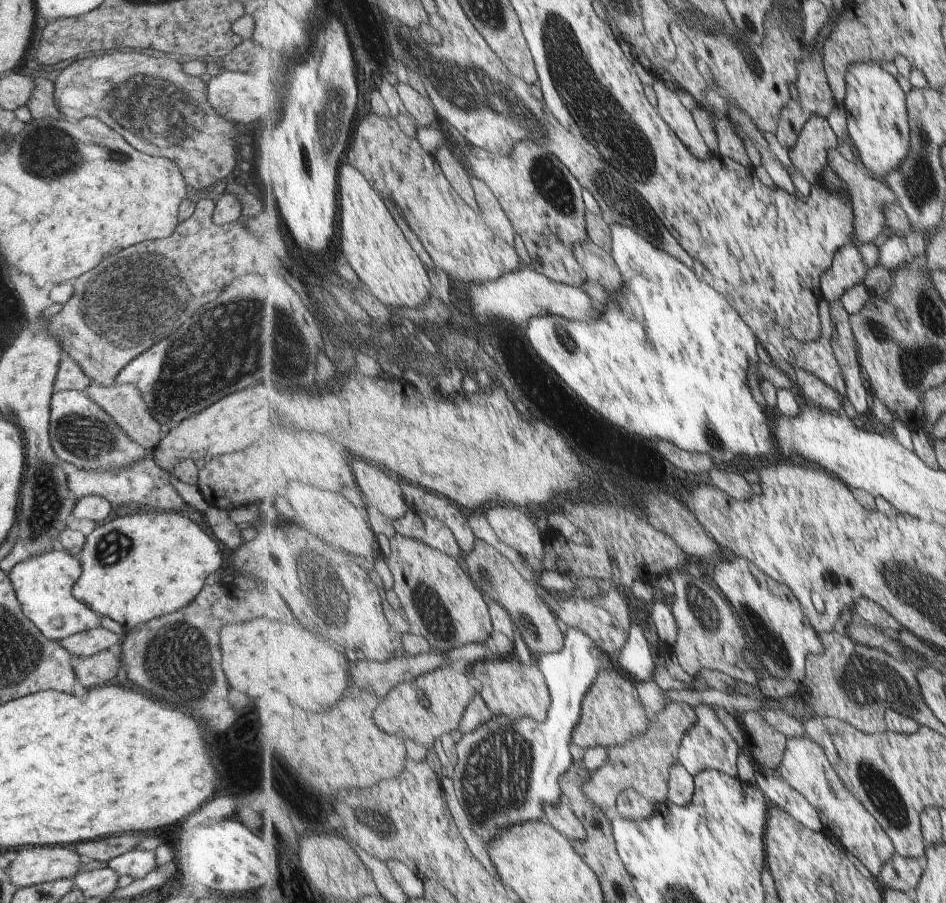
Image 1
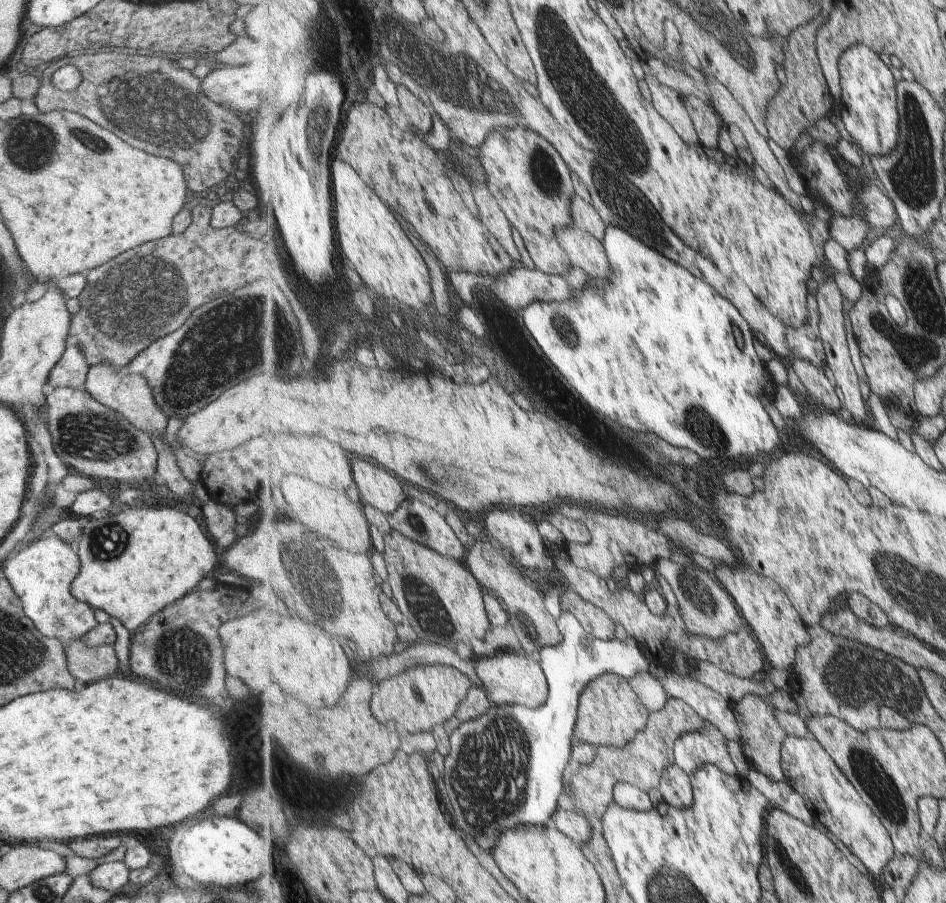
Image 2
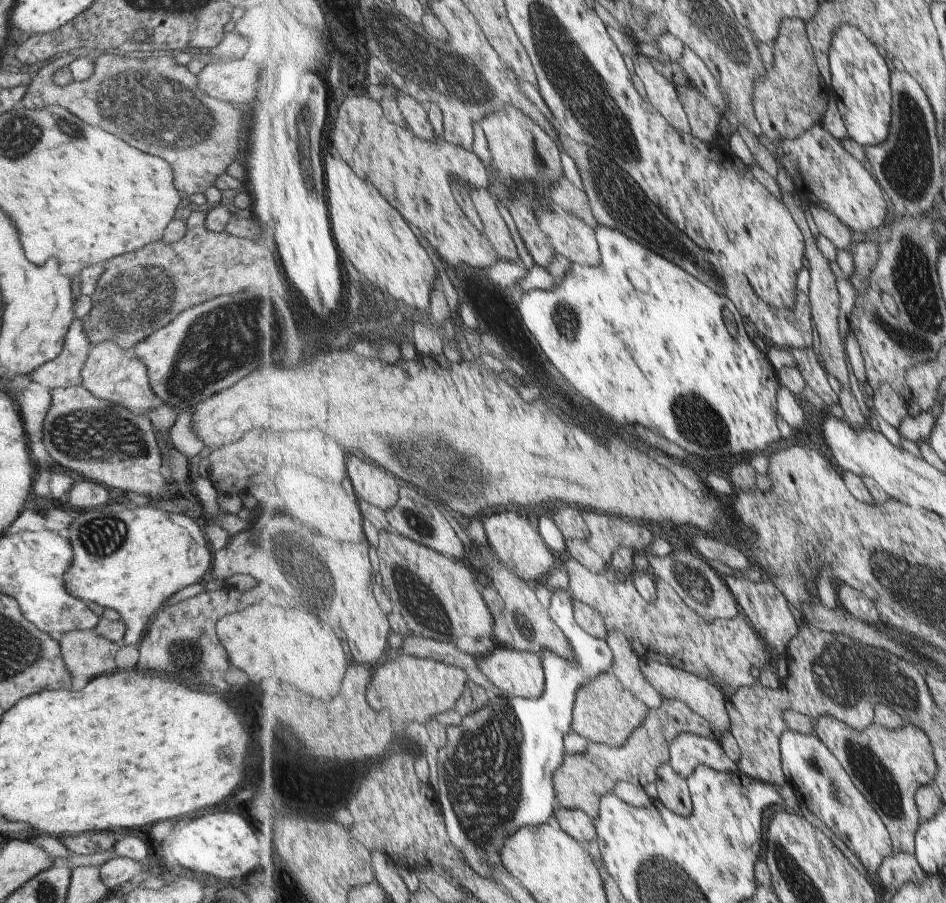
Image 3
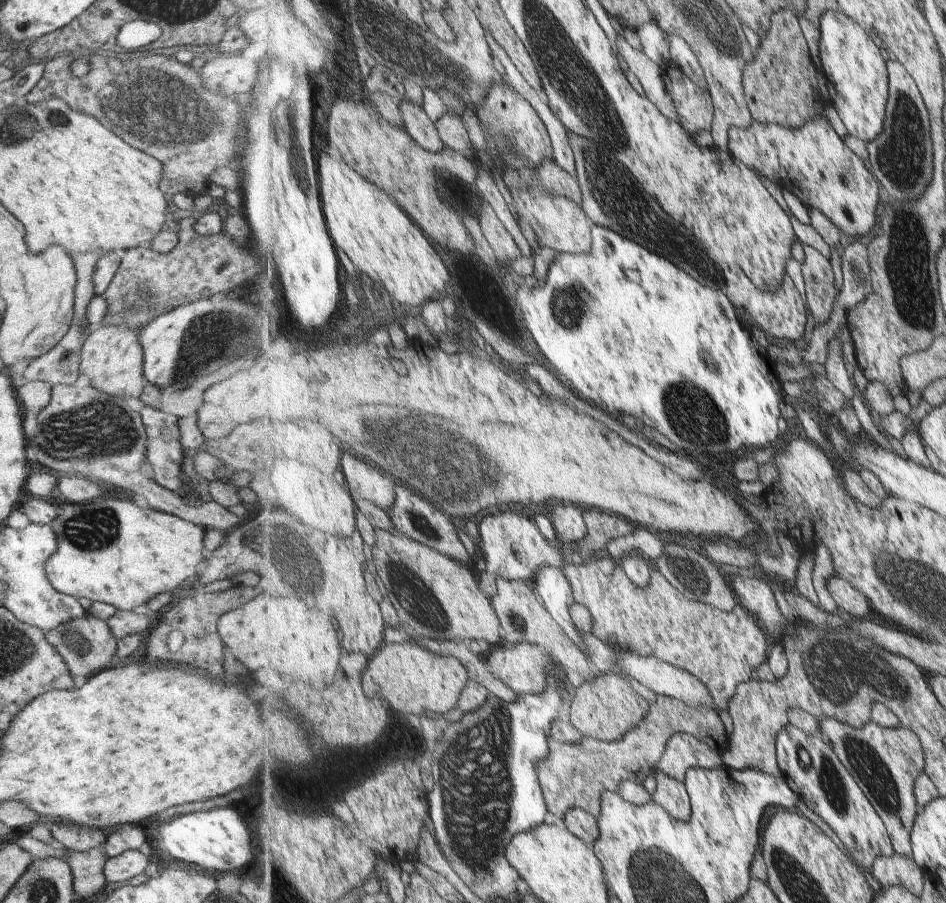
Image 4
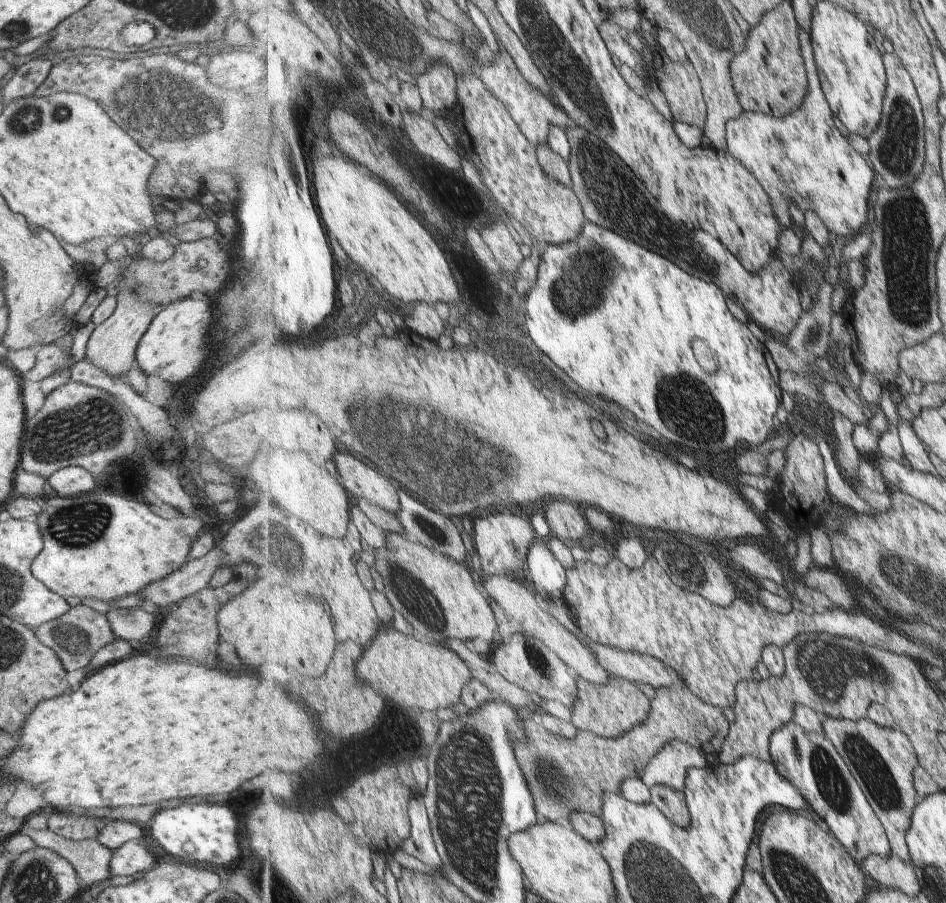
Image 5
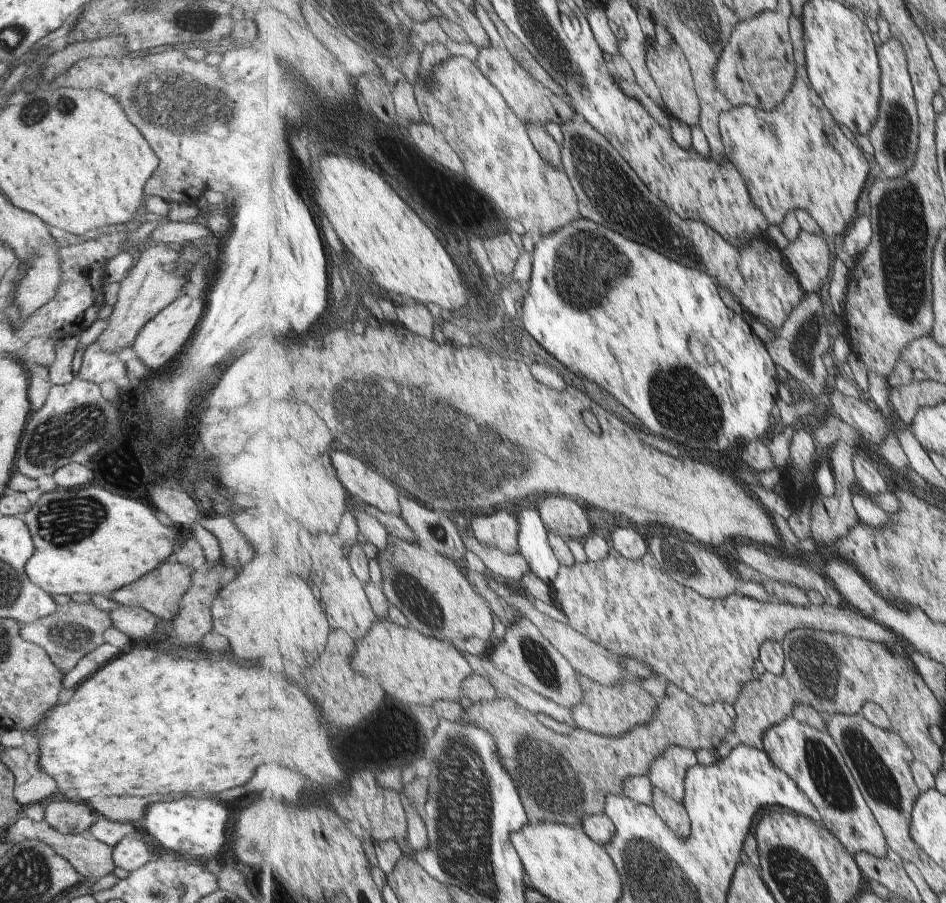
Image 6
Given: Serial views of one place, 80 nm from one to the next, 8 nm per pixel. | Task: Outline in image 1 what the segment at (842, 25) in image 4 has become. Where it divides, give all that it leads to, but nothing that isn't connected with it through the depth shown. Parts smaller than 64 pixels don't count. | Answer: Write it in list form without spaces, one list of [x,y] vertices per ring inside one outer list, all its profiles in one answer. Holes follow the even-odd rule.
[[[853,63],[847,75],[848,93],[844,108],[847,113],[847,130],[865,166],[872,168],[886,180],[890,173],[898,171],[910,157],[912,128],[908,111],[907,94],[899,82],[883,70],[879,63]]]

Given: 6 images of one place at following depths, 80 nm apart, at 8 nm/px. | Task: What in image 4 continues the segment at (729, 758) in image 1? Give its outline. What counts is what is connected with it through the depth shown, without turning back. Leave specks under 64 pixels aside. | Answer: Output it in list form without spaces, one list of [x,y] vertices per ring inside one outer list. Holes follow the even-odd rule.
[[[677,733],[669,739],[660,763],[643,785],[653,794],[658,785],[656,774],[659,772],[685,782],[686,774],[695,767],[722,769],[723,766],[726,766],[723,752],[719,752],[696,736]]]

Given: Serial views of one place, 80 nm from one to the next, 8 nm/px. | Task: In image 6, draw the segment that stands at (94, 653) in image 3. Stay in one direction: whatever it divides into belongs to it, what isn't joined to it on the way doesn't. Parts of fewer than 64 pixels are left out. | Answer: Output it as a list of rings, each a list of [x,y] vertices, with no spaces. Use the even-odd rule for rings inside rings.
[[[71,601],[59,605],[57,610],[49,616],[20,626],[19,636],[40,646],[51,663],[61,672],[66,672],[72,669],[79,662],[79,659],[83,658],[89,651],[103,646],[101,634],[106,631],[107,627],[111,626],[112,622],[108,611],[101,611],[93,604]]]

